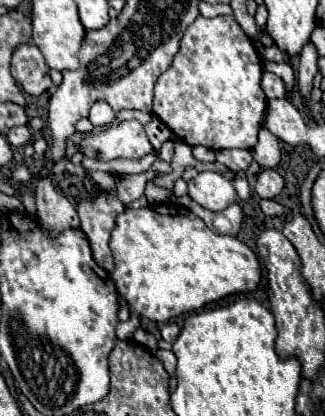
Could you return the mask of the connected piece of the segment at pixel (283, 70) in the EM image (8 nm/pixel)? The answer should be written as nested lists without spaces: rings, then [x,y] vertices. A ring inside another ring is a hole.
[[[264,61],[263,67],[265,71],[270,71],[286,81],[286,95],[292,93],[292,89],[294,89],[296,84],[296,77],[290,65],[286,65],[286,63]]]

